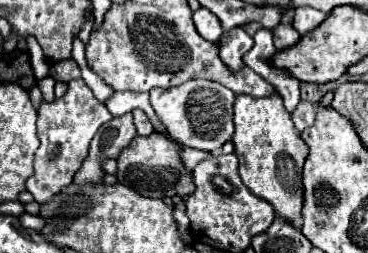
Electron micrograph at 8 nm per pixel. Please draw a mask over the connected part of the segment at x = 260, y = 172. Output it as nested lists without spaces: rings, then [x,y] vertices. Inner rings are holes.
[[[235,97],[235,133],[233,133],[235,155],[239,159],[239,175],[247,189],[271,201],[277,215],[287,217],[295,227],[301,227],[301,205],[303,205],[303,185],[301,169],[307,157],[307,145],[293,127],[291,115],[283,105],[283,97]]]

